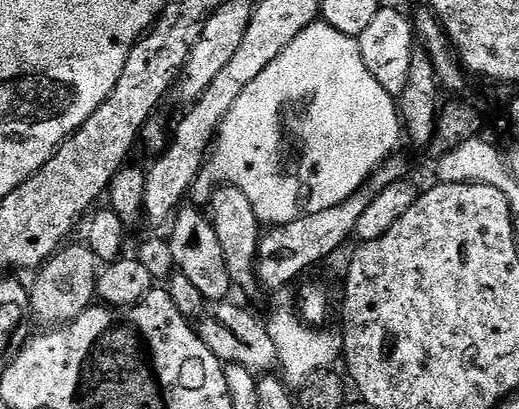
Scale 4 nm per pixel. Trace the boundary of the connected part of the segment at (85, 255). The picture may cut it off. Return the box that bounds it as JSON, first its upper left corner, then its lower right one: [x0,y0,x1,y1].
[29,245,100,329]

